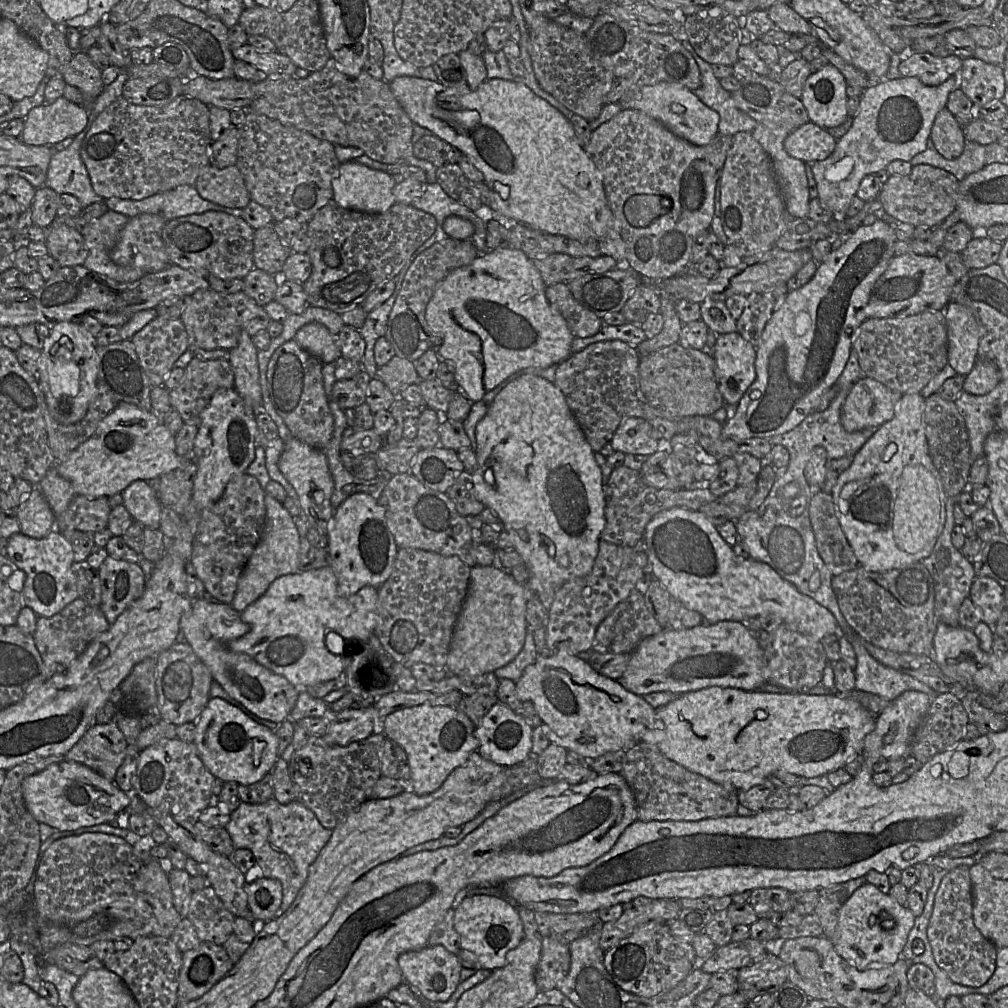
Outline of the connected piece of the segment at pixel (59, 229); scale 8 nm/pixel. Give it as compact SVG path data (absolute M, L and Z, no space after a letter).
M52 224L46 230L46 246L61 267L83 265L88 256L82 234L65 224Z

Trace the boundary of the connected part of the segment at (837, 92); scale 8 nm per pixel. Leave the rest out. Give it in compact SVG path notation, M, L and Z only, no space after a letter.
M829 63L813 72L800 98L810 122L824 129L843 124L848 118L847 87L843 74Z

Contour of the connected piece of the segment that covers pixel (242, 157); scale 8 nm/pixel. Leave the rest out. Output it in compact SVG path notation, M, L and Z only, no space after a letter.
M245 112L244 121L235 127L238 132L235 166L244 179L251 200L265 207L274 222L295 218L302 224L307 224L316 212L333 198L332 180L341 164L335 155L334 144L253 112Z

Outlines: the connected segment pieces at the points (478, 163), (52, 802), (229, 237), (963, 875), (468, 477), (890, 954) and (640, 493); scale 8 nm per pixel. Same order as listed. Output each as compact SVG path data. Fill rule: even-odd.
M398 76L388 85L413 123L430 130L440 139L457 147L463 154L466 154L469 157L473 165L484 175L484 183L490 188L490 206L482 206L479 210L473 212L477 215L482 215L485 223L493 218L503 219L504 222L523 223L533 229L550 234L566 236L579 240L580 242L595 241L601 254L611 256L617 262L626 263L626 244L622 240L620 234L616 231L616 221L605 194L601 173L586 153L584 147L580 145L570 120L546 100L537 96L524 83L516 80L504 80L499 78L487 79L476 90L471 90L469 87L447 87L438 81L431 81L421 77ZM494 181L499 181L500 183L509 186L510 195L508 199L502 199L498 193L493 191Z
M64 760L50 764L38 774L26 777L21 785L25 805L38 823L44 823L56 831L75 830L108 823L117 814L124 812L131 802L130 793L121 791L113 782L78 762Z
M207 211L166 222L162 239L172 264L204 278L244 279L254 269L253 229L242 217L219 211Z
M959 866L942 879L935 894L927 936L937 965L950 979L963 986L986 984L996 969L997 947L985 938L973 921L972 884L968 866Z
M464 470L445 492L464 517L480 515L486 507L474 495L472 474Z
M865 883L856 889L842 905L838 924L832 939L837 953L859 971L874 967L886 967L897 962L902 956L909 932L916 916L905 905L901 905L889 894L884 894L875 885ZM888 912L895 921L893 927L883 929L879 925L879 914Z
M621 465L613 468L605 486L605 527L601 540L619 546L635 547L643 542L647 524L659 512L673 507L698 510L716 500L709 488L658 489L646 484L640 471Z

